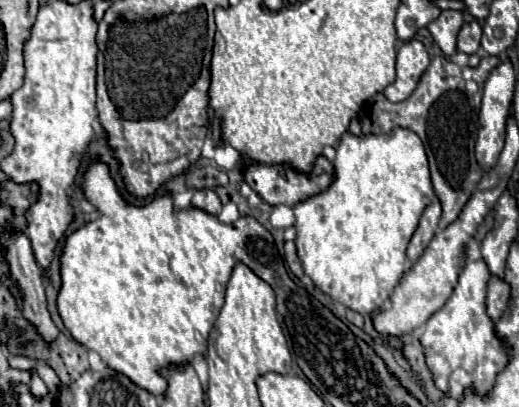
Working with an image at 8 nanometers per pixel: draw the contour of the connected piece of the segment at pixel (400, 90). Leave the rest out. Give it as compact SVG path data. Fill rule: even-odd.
M411 40L401 46L397 52L397 78L393 84L389 84L383 94L389 102L401 102L411 96L411 92L417 88L419 76L429 66L429 54L423 48L419 40Z

